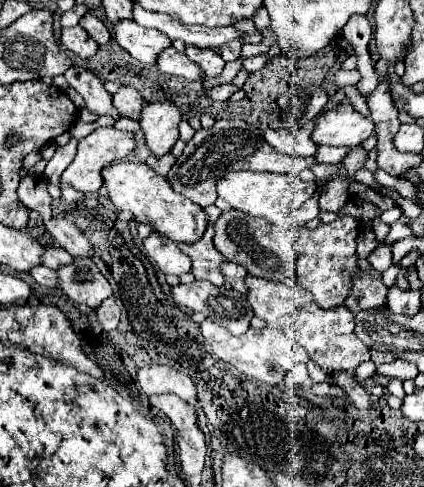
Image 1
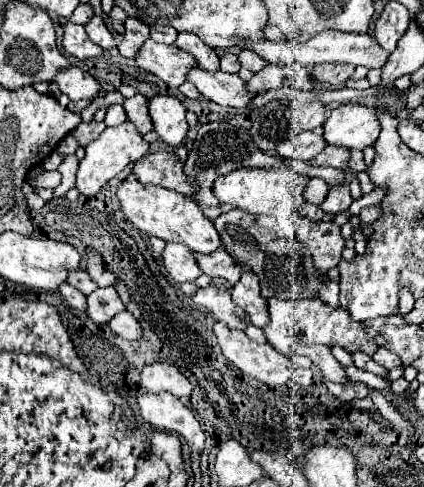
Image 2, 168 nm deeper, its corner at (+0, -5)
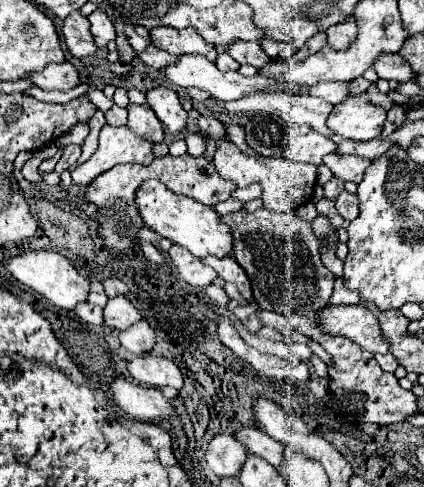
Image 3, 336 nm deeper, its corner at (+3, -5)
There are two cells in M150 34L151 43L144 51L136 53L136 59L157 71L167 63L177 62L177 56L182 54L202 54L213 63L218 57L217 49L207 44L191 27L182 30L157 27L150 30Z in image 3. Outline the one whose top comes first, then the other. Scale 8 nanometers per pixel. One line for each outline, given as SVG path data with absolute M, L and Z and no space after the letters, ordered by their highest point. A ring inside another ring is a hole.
M157 27L150 30L151 43L158 49L165 50L173 56L182 54L202 54L208 61L215 63L218 51L214 46L207 44L204 38L191 27L182 30L172 27Z
M152 43L148 47L145 47L144 51L136 53L136 59L146 66L155 68L157 71L160 71L161 67L167 66L167 63L177 62L177 56L158 49Z

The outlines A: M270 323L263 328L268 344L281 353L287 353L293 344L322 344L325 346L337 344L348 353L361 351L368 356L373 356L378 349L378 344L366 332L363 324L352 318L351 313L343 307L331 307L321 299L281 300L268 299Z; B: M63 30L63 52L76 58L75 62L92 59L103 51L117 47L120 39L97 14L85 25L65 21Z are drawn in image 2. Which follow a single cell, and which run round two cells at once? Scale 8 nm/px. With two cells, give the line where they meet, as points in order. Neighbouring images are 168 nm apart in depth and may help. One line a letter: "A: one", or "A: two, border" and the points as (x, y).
A: one
B: two, border (84, 25), (88, 37), (103, 50)

